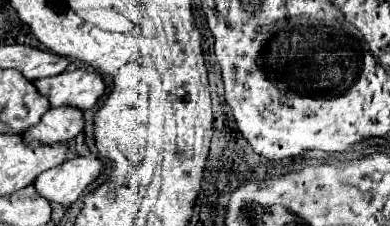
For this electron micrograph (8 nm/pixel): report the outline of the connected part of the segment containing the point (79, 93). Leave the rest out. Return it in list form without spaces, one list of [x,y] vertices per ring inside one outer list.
[[[73,68],[61,72],[57,76],[41,78],[33,82],[37,90],[49,98],[51,106],[75,106],[81,110],[89,110],[103,96],[107,84],[101,74],[93,70]]]

